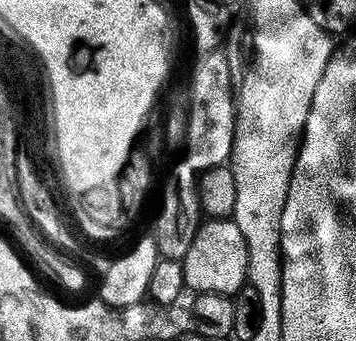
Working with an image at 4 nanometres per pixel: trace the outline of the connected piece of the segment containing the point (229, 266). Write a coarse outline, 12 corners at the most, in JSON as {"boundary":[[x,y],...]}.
{"boundary":[[230,218],[203,221],[186,250],[193,293],[235,297],[248,283],[246,238]]}

